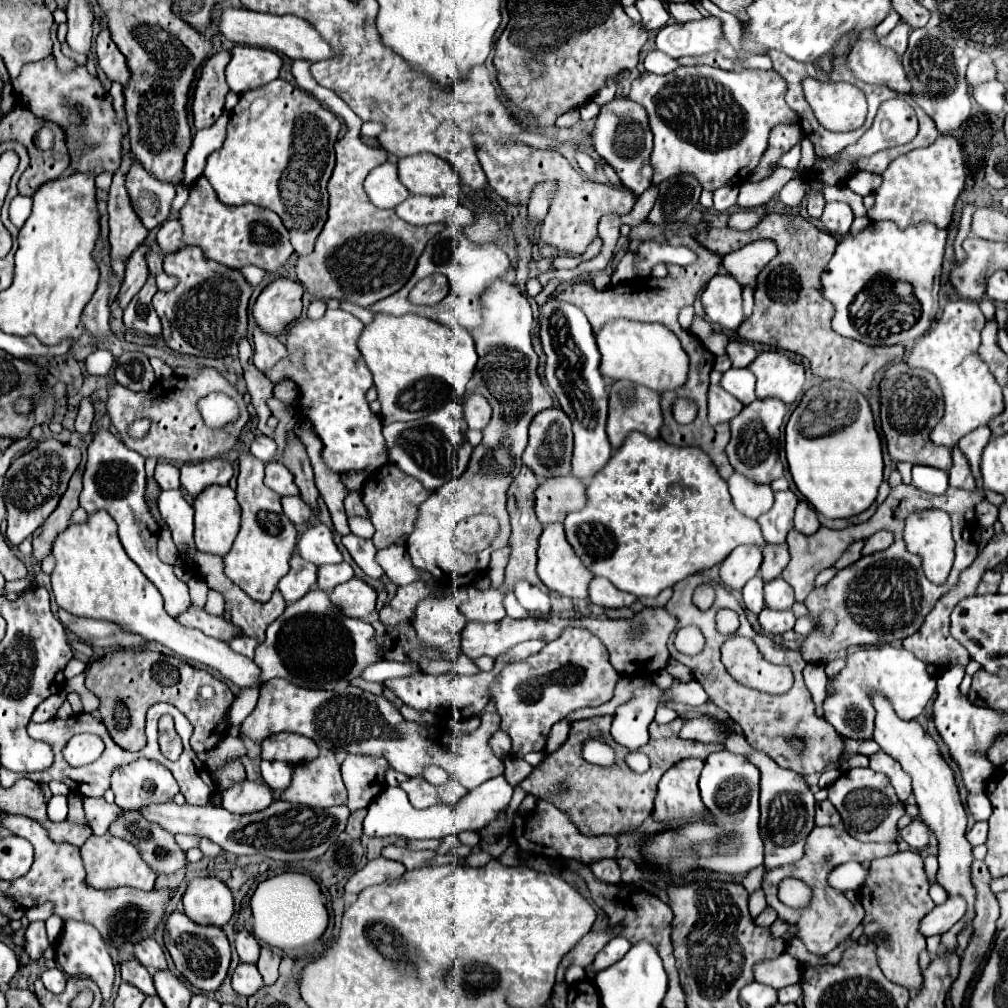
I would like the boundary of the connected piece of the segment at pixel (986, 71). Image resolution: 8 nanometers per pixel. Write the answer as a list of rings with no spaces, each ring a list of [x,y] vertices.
[[[982,55],[982,57],[978,57],[976,61],[972,61],[968,65],[968,71],[966,71],[968,87],[992,81],[994,77],[996,77],[996,67],[994,67],[994,63],[992,63],[992,59],[988,55]]]

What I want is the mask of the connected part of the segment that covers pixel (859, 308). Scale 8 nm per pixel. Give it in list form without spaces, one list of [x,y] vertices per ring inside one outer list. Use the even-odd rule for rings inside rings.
[[[874,221],[860,235],[844,237],[820,277],[822,295],[834,305],[832,329],[844,337],[862,341],[866,345],[906,345],[922,337],[930,329],[938,311],[944,245],[946,231],[934,227],[932,223],[916,223],[902,231],[892,221]],[[896,281],[910,283],[910,295],[898,295],[894,289]]]

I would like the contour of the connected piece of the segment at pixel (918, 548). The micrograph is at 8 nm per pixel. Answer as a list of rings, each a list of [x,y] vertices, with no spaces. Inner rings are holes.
[[[922,509],[914,511],[906,517],[904,527],[904,545],[910,553],[922,559],[922,569],[932,583],[944,583],[954,561],[954,539],[952,539],[952,523],[950,515],[942,509]]]

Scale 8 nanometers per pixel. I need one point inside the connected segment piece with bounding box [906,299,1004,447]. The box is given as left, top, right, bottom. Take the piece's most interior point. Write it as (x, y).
(949, 350)

